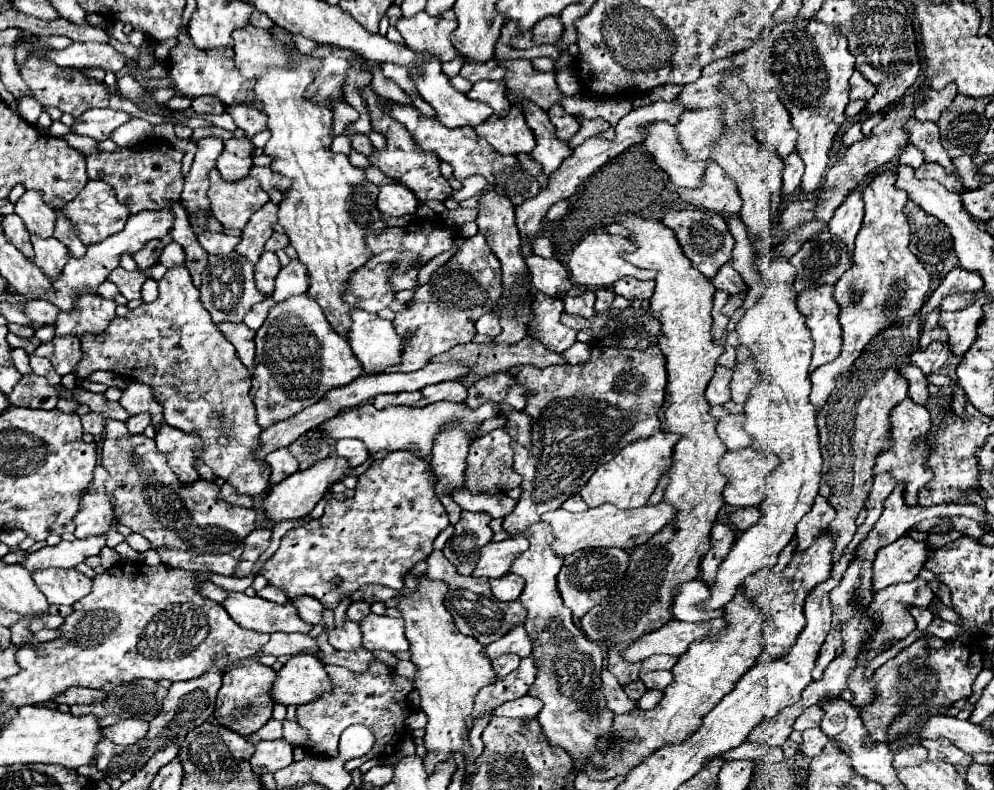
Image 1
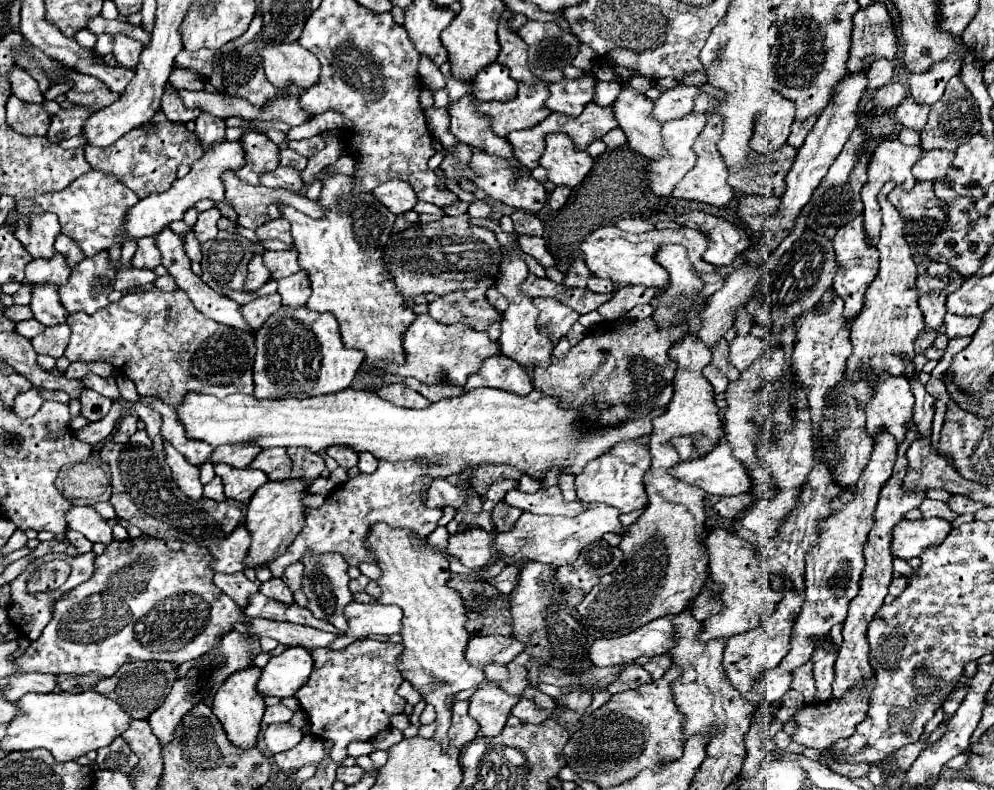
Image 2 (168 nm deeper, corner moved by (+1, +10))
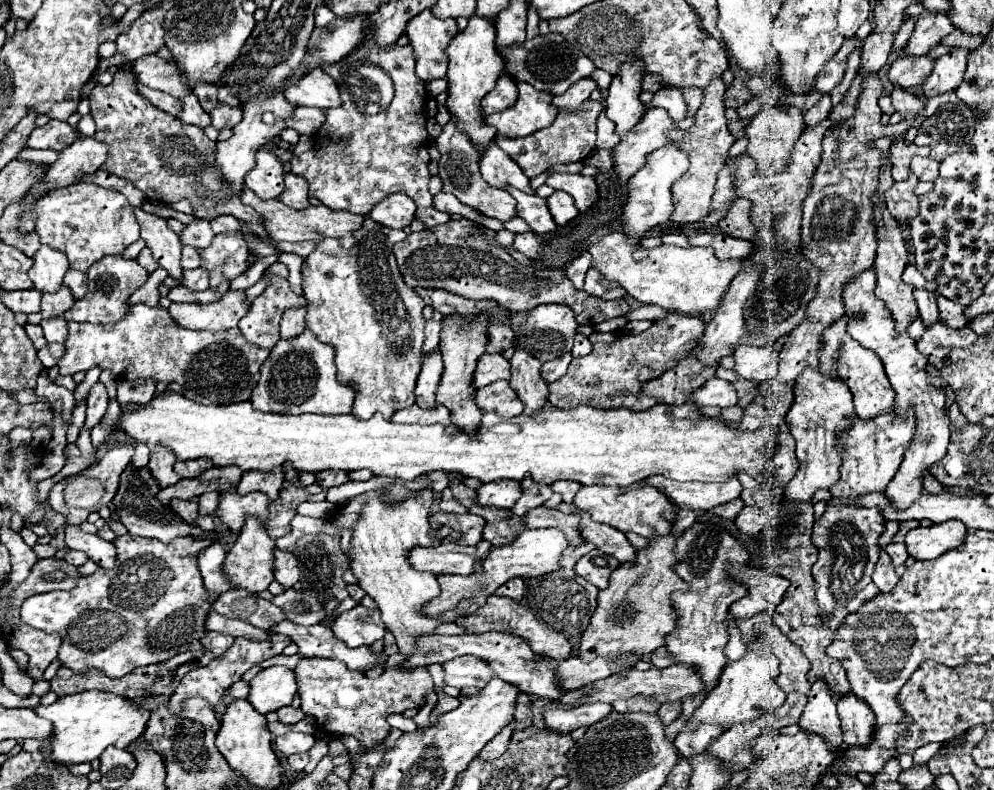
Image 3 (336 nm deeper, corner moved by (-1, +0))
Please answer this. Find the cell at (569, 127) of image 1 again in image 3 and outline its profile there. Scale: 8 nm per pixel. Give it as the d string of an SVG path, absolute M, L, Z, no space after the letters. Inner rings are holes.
M582 78L580 82L576 82L566 94L554 96L552 98L552 106L556 106L558 110L568 110L568 112L578 112L582 108L582 104L590 98L590 92L596 88L596 82L590 78Z

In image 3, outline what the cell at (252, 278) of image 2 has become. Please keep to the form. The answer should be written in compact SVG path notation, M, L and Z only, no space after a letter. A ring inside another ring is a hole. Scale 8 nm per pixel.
M236 290L236 292L226 292L222 296L222 300L214 302L214 304L186 304L186 302L172 302L168 312L172 314L172 318L184 326L184 328L192 328L192 330L228 330L238 326L240 318L244 318L244 314L250 310L250 306L246 304L246 292L244 290Z

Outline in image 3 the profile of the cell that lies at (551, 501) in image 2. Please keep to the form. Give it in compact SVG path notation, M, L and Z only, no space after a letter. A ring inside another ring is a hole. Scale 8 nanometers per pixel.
M560 504L556 510L560 512L572 512L572 514L580 514L580 524L578 524L578 532L582 534L582 538L586 538L588 542L596 544L596 548L600 548L604 554L614 556L620 562L632 562L636 558L636 550L634 546L626 540L626 536L606 524L594 522L586 512L570 506L570 504Z

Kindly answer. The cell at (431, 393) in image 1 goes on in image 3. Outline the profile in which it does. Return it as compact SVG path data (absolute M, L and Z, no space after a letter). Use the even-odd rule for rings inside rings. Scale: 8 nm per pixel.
M434 350L434 354L430 354L426 358L426 362L422 364L422 372L418 376L416 382L416 404L420 408L432 408L436 404L436 388L440 384L444 372L444 364L442 364L442 356L440 352Z

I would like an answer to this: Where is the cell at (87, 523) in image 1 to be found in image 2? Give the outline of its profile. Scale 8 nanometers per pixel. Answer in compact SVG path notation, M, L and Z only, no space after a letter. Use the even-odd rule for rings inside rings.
M72 508L66 514L66 524L70 530L82 532L90 542L100 542L108 546L112 538L112 528L104 522L104 518L94 508Z

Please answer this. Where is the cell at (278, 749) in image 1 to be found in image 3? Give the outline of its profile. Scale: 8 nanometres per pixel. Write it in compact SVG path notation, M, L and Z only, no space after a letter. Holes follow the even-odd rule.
M288 732L284 736L278 736L274 744L284 756L292 756L298 752L308 752L314 746L314 736L302 732Z

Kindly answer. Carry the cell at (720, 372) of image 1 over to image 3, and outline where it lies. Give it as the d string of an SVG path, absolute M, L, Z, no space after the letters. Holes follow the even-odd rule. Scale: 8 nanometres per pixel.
M710 378L704 382L694 394L694 402L698 406L736 406L736 390L730 382L720 378Z

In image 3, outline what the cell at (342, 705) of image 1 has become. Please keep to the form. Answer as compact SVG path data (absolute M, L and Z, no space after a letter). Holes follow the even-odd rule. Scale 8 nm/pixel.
M404 654L388 656L384 672L376 678L370 678L362 670L350 670L338 660L302 658L294 668L298 678L298 696L302 700L300 708L314 716L324 732L336 736L348 734L354 736L364 748L374 748L390 734L390 726L386 722L390 714L422 708L426 704L426 694L434 690L428 668L404 668L404 662Z

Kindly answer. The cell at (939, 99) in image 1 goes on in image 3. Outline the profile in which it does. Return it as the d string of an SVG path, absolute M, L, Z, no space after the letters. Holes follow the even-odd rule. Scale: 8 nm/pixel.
M954 48L950 54L936 60L934 70L926 82L922 82L922 94L924 98L934 98L944 92L956 90L962 84L964 72L966 72L966 48Z

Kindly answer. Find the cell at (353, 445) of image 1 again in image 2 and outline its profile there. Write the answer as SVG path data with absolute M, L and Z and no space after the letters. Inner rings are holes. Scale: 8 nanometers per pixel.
M328 448L326 454L330 458L334 458L342 468L354 468L358 464L358 454L356 452L348 452L346 448Z

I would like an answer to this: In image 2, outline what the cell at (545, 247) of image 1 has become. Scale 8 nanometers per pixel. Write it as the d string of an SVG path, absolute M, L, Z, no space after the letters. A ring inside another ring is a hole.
M514 210L512 222L514 222L514 232L518 232L518 234L530 234L530 236L538 234L538 236L542 236L542 222L532 212Z

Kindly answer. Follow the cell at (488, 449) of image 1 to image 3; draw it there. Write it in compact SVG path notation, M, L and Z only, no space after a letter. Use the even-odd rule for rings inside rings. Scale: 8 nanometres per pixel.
M446 488L442 492L442 500L440 500L440 510L444 510L444 512L456 512L456 514L466 514L466 506L462 506L462 504L458 504L458 500L450 494L450 488Z

